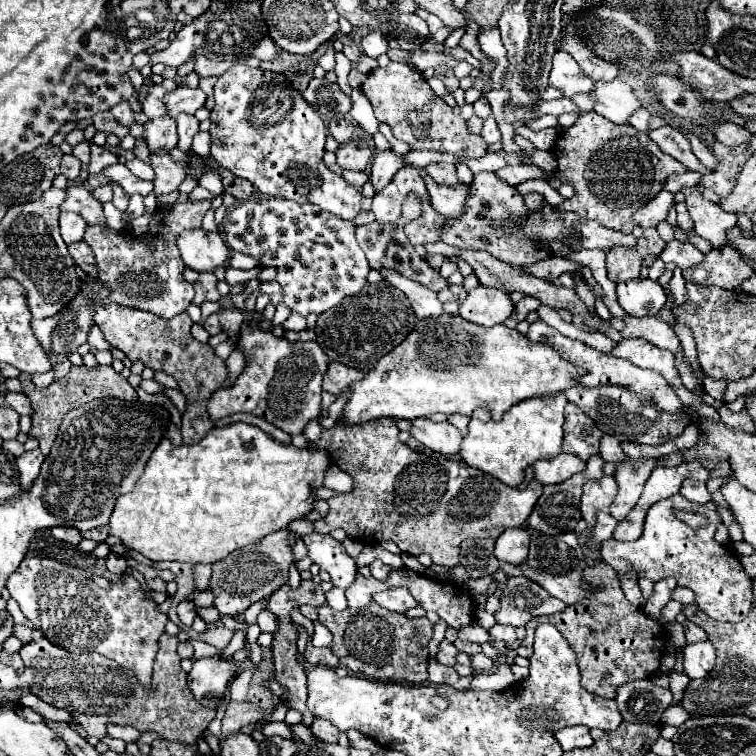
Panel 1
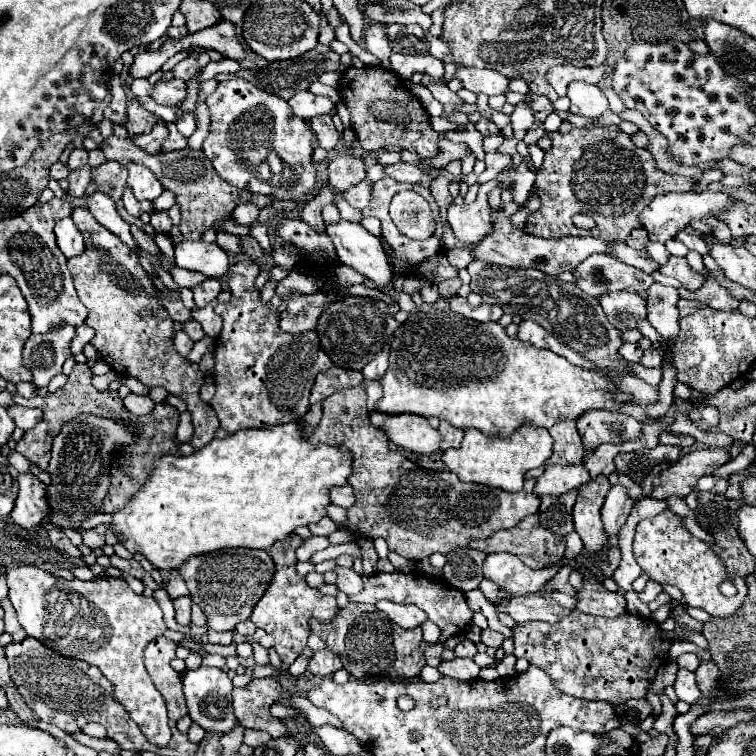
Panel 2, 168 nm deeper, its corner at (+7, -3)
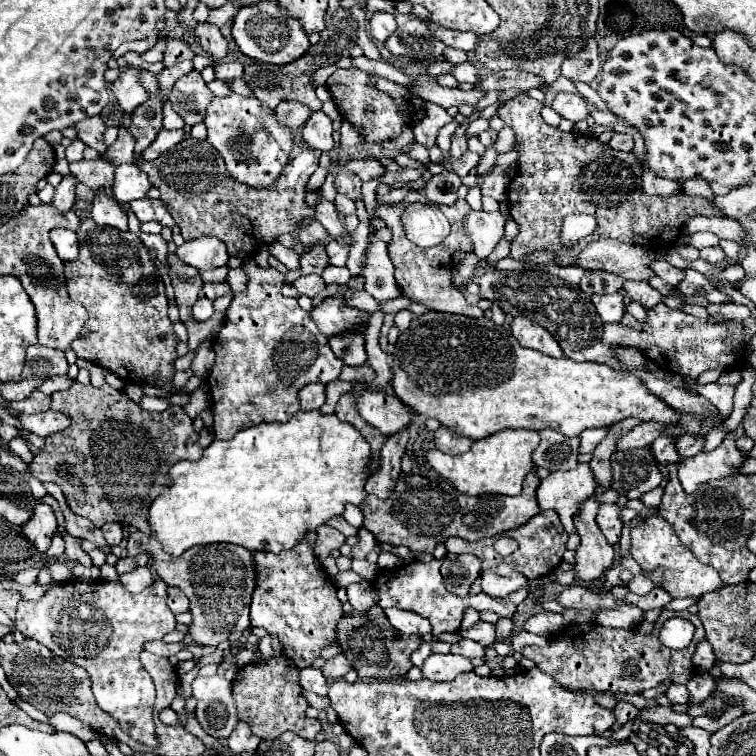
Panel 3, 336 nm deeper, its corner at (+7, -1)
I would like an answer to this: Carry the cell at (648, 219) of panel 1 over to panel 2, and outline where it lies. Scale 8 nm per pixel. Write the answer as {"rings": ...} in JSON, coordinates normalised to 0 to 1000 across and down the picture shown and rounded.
{"rings":[[[929,251],[929,254],[902,254],[902,257],[886,254],[886,257],[868,259],[857,270],[857,275],[852,275],[852,280],[847,283],[847,291],[849,291],[849,299],[860,310],[860,317],[881,320],[881,317],[892,315],[902,302],[907,302],[913,296],[913,291],[929,291],[937,286],[950,286],[950,283],[966,278],[968,270],[971,270],[971,262],[966,262],[955,251],[950,251],[950,254]]]}

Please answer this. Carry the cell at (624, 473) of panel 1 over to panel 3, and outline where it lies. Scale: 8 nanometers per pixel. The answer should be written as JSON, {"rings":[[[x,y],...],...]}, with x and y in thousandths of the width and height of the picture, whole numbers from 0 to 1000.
{"rings":[[[796,667],[788,683],[788,690],[796,701],[796,706],[802,709],[802,714],[815,722],[820,717],[820,701],[823,701],[823,688],[820,688],[820,669],[812,667]]]}

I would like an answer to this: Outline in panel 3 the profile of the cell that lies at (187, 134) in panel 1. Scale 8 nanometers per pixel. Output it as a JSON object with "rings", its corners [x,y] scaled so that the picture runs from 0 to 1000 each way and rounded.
{"rings":[[[214,169],[214,175],[212,175],[209,183],[206,183],[206,188],[201,188],[201,193],[193,196],[185,206],[188,206],[190,212],[204,212],[204,209],[209,209],[214,201],[220,201],[220,198],[225,198],[228,193],[238,190],[241,185],[243,185],[243,172],[220,172],[220,169]]]}

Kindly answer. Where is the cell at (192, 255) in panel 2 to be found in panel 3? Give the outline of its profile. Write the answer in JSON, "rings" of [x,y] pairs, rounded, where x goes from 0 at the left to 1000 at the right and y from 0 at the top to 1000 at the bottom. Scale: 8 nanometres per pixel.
{"rings":[[[270,312],[243,320],[241,325],[235,325],[233,336],[241,347],[262,357],[283,357],[288,352],[299,352],[302,347],[302,333],[296,320],[283,312]]]}

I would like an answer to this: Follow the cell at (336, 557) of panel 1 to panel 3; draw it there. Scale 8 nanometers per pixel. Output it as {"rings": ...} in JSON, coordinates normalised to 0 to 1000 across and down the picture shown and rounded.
{"rings":[[[471,770],[471,772],[463,772],[458,778],[460,783],[460,796],[466,799],[466,804],[471,804],[474,810],[484,810],[492,799],[497,799],[497,780],[492,775],[492,770]]]}

